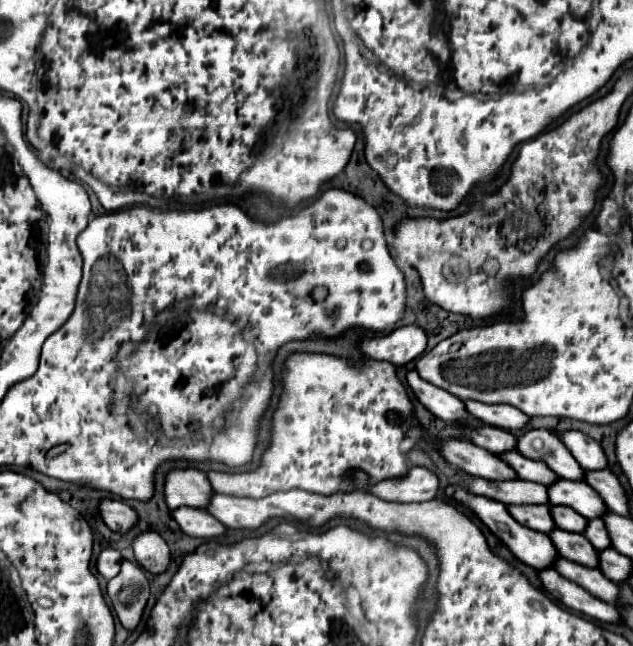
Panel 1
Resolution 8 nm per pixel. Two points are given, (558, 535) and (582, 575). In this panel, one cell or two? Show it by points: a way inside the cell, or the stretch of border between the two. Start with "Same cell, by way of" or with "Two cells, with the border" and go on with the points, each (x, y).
Two cells, with the border (558, 555), (564, 556), (565, 558), (568, 558), (569, 560), (576, 562), (577, 564), (584, 564), (589, 568), (598, 567)

